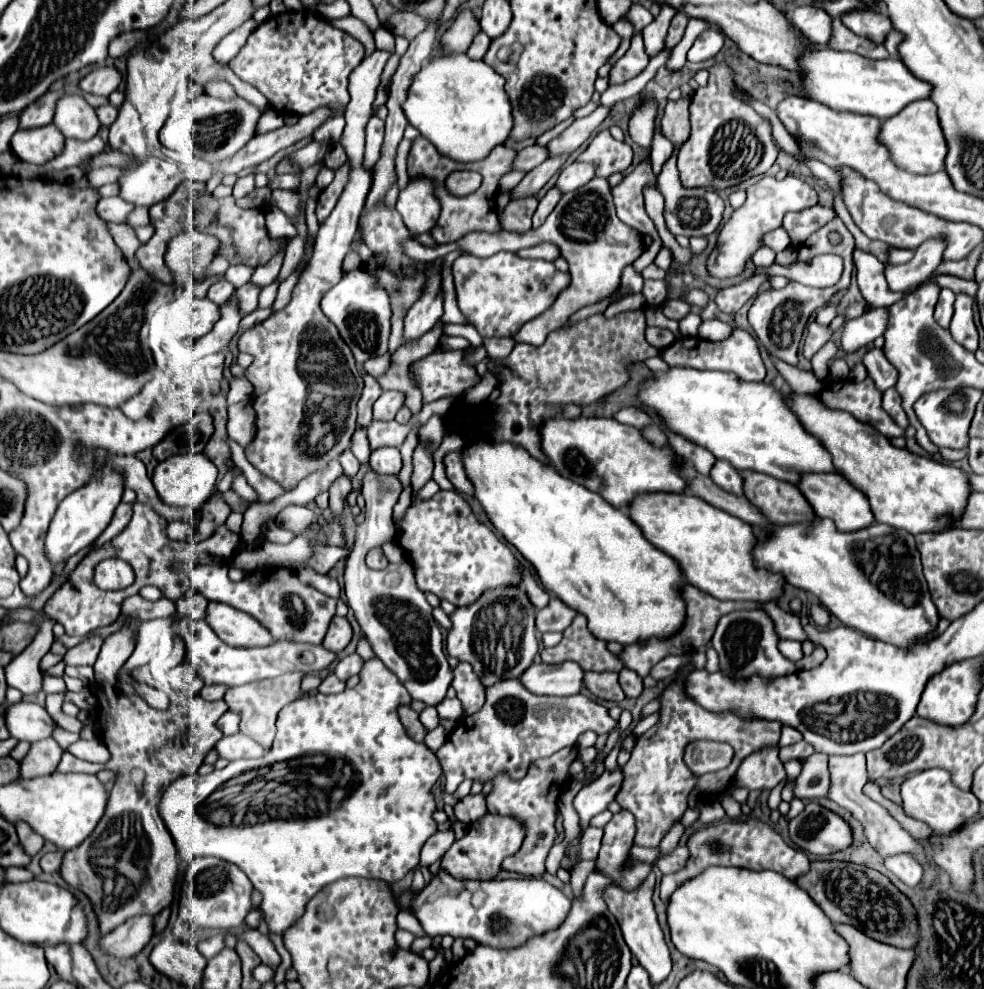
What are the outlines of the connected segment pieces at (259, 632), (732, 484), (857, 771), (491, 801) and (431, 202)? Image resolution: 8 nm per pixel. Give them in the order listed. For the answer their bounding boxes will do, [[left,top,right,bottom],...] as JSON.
[[206,602,276,648],[710,460,744,492],[828,754,934,886],[486,746,578,876],[396,176,440,234]]

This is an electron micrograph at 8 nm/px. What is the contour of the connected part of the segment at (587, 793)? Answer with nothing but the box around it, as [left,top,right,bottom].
[574,768,622,830]

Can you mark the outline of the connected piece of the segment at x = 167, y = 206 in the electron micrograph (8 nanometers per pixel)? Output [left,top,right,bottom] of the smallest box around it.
[136,182,286,284]

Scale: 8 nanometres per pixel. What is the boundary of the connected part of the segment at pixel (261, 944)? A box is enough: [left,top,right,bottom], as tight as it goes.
[240,930,280,968]

